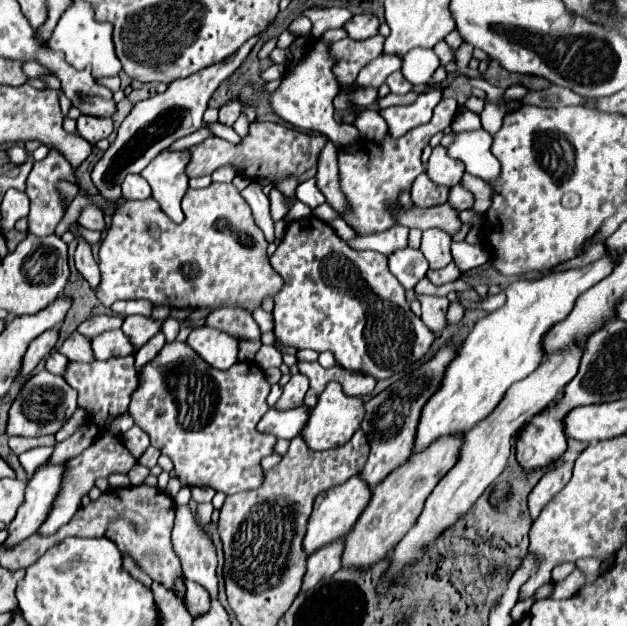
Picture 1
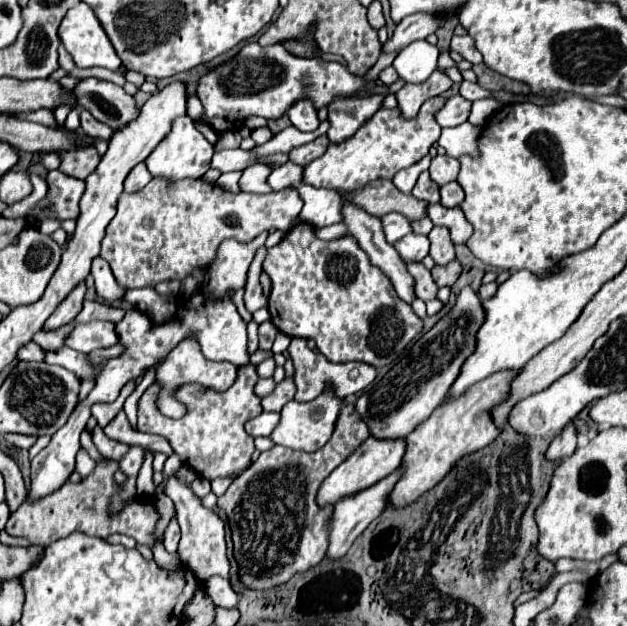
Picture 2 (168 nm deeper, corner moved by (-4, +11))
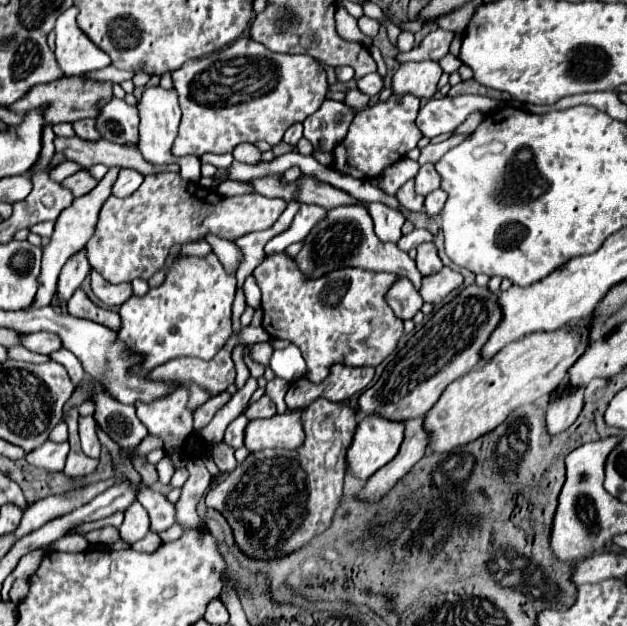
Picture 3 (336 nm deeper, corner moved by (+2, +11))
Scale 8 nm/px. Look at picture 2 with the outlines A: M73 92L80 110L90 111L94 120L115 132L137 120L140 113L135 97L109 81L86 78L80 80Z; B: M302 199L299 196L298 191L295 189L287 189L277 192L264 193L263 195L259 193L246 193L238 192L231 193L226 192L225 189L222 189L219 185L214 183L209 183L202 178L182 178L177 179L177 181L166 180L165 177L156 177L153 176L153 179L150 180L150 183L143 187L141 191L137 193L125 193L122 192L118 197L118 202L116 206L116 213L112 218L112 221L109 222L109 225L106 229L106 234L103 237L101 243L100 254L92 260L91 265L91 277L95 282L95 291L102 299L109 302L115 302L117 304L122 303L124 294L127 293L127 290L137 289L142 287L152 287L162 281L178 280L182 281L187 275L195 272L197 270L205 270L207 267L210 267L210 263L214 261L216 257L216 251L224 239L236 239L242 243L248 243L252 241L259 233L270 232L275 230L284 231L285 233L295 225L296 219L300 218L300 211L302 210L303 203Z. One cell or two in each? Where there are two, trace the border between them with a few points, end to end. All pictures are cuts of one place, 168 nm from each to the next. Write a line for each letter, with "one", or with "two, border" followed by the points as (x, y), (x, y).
A: one
B: two, border (98, 256), (109, 266), (113, 277), (127, 289)

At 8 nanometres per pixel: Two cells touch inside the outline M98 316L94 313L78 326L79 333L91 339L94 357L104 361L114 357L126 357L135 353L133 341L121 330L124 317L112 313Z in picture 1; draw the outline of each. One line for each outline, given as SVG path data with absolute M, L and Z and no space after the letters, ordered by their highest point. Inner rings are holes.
M94 313L90 318L84 320L84 322L78 326L79 333L88 339L92 339L105 334L105 332L121 329L124 317L112 313L106 314L110 316L98 316L98 313Z
M121 329L105 332L91 339L94 357L104 361L114 357L126 357L135 353L133 341Z

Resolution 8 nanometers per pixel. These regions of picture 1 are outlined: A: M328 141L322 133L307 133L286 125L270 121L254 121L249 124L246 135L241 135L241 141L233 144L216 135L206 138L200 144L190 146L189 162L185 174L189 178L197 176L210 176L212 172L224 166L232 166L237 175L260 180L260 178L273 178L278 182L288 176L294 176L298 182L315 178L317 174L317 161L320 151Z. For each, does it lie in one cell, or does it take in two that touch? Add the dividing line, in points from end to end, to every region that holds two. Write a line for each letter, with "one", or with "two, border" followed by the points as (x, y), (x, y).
A: one

